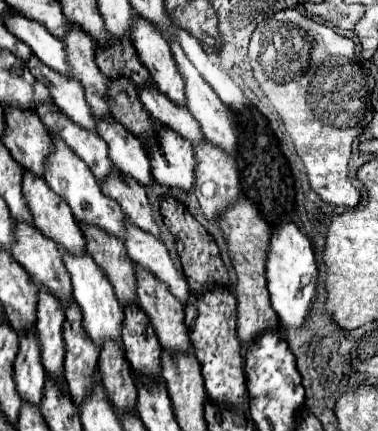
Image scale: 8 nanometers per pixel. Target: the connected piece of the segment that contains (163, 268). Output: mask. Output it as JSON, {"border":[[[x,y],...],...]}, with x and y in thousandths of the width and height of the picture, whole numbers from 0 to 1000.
{"border":[[[339,513],[339,559],[333,559],[333,578],[344,601],[381,619],[386,629],[397,629],[413,647],[423,647],[429,657],[444,661],[450,680],[492,708],[497,698],[497,657],[492,643],[460,619],[439,573],[429,559],[413,559],[413,550],[402,550],[397,541],[381,541],[376,531],[349,527],[349,517]]]}

